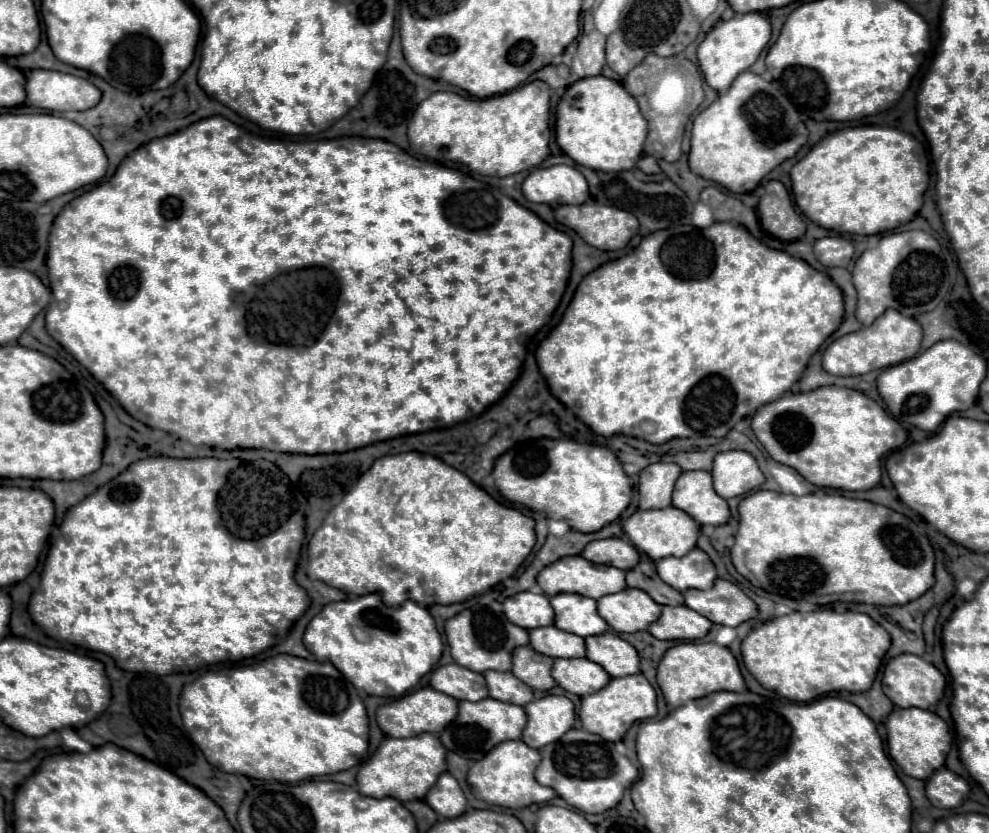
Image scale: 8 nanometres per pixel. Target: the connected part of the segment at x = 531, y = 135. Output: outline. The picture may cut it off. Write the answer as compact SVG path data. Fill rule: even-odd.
M542 80L490 98L468 98L456 92L434 92L418 104L408 140L412 150L438 162L460 162L482 176L510 176L540 166L550 150L550 88Z

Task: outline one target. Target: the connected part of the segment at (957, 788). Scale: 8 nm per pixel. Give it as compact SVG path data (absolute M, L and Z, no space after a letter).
M948 768L936 770L926 780L926 796L936 808L958 808L968 792L968 782Z

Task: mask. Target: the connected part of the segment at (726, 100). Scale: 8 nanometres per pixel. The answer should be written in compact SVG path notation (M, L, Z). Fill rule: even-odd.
M742 72L728 92L702 110L692 126L690 170L734 194L752 192L760 180L792 158L808 140L808 130L794 104L754 72Z

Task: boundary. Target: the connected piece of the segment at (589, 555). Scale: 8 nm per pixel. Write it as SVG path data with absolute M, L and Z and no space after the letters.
M606 538L590 542L582 556L594 564L618 566L620 570L630 570L638 564L638 550L624 538Z

